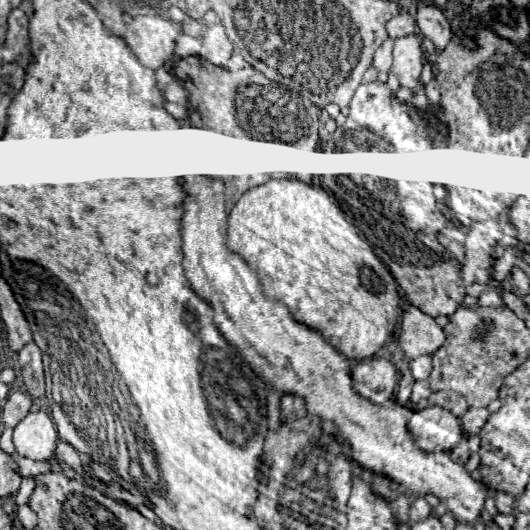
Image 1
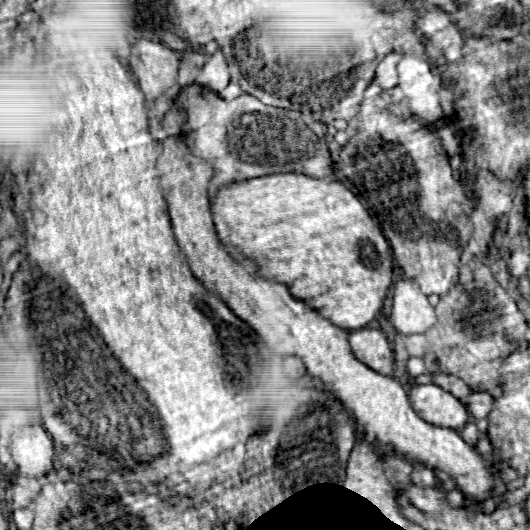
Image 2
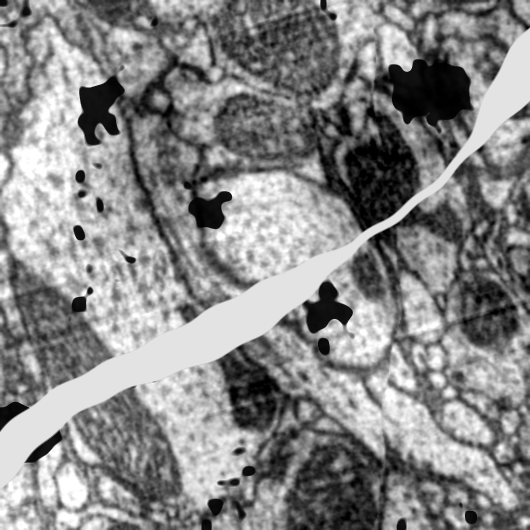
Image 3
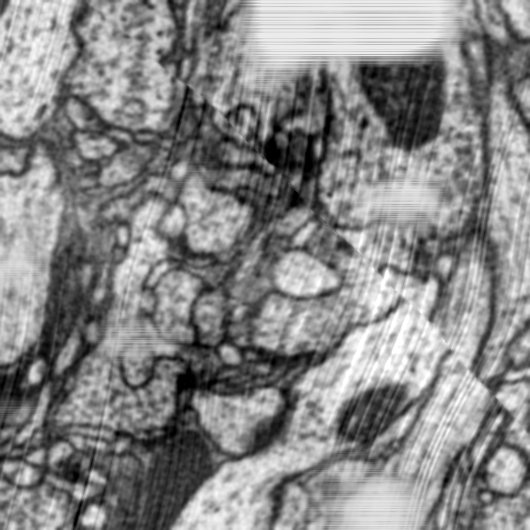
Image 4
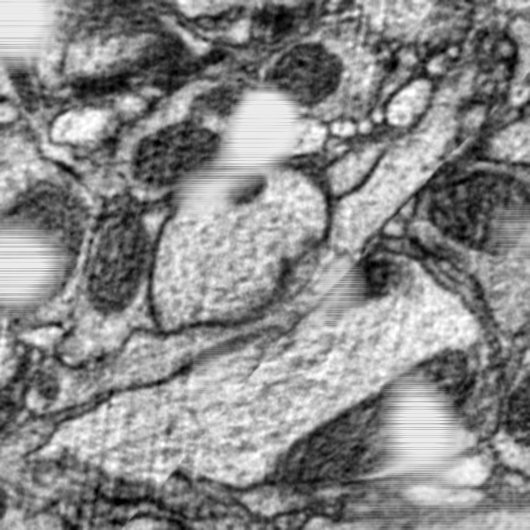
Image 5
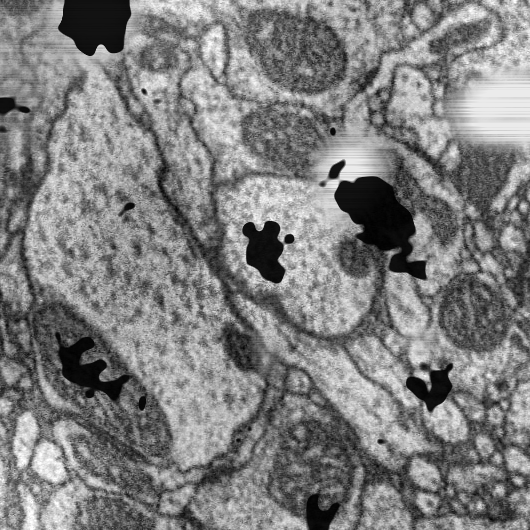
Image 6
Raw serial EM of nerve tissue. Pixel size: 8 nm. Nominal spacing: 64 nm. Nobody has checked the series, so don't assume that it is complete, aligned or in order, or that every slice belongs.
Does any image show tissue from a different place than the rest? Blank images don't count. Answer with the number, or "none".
4

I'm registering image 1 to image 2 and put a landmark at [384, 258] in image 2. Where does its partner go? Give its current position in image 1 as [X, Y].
[385, 282]

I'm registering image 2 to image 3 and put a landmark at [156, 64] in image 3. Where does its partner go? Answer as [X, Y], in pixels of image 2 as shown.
[177, 80]

